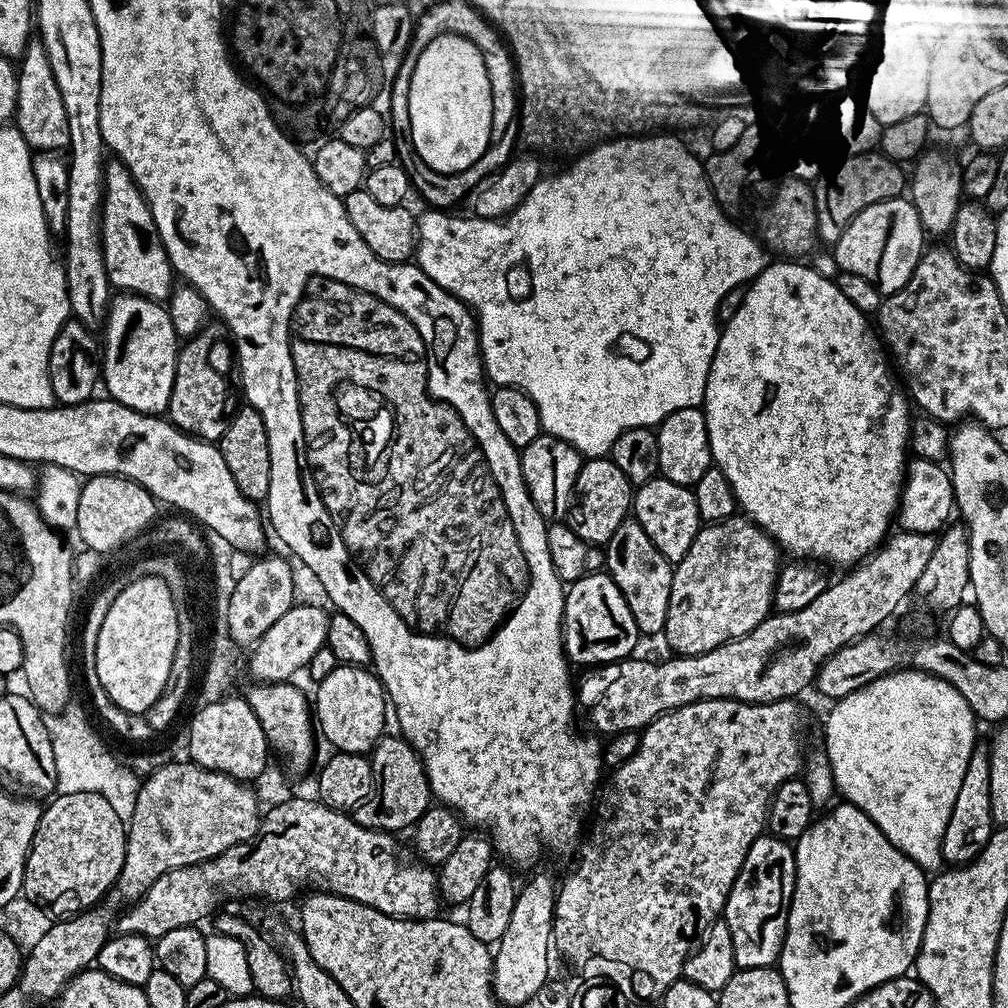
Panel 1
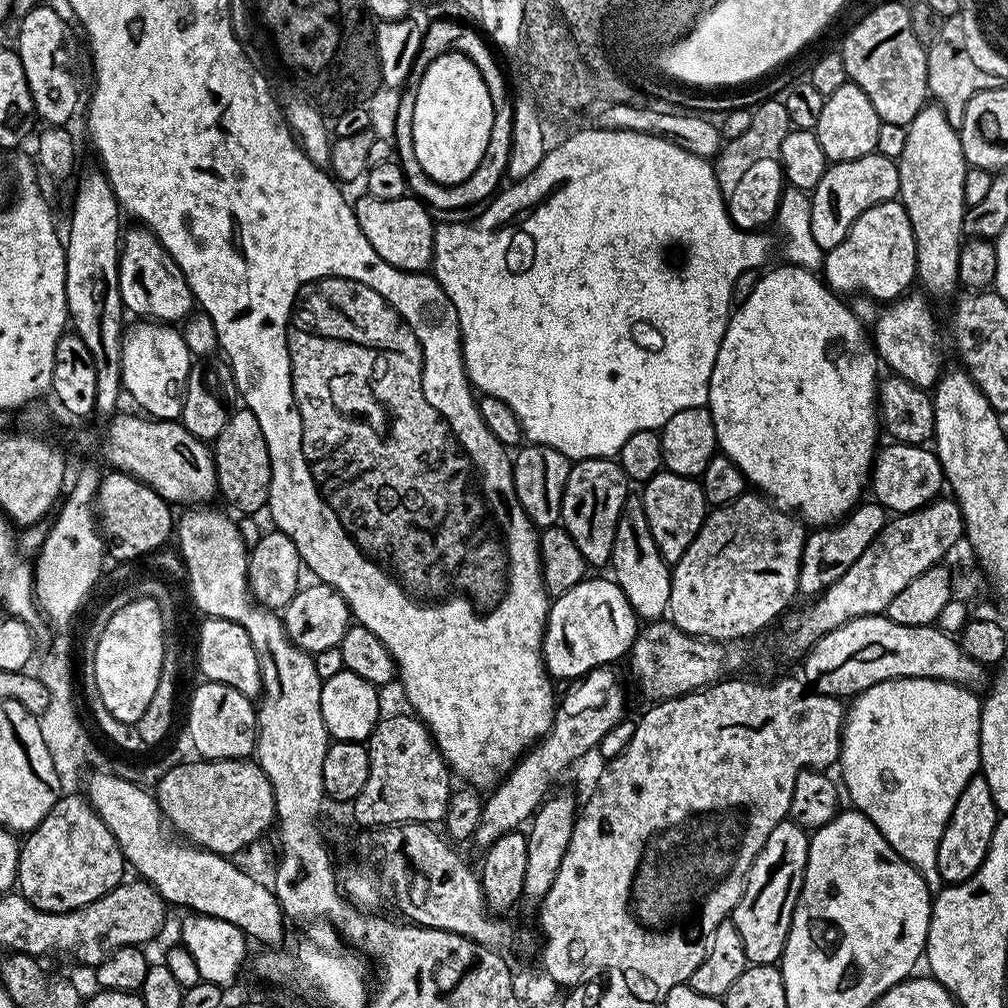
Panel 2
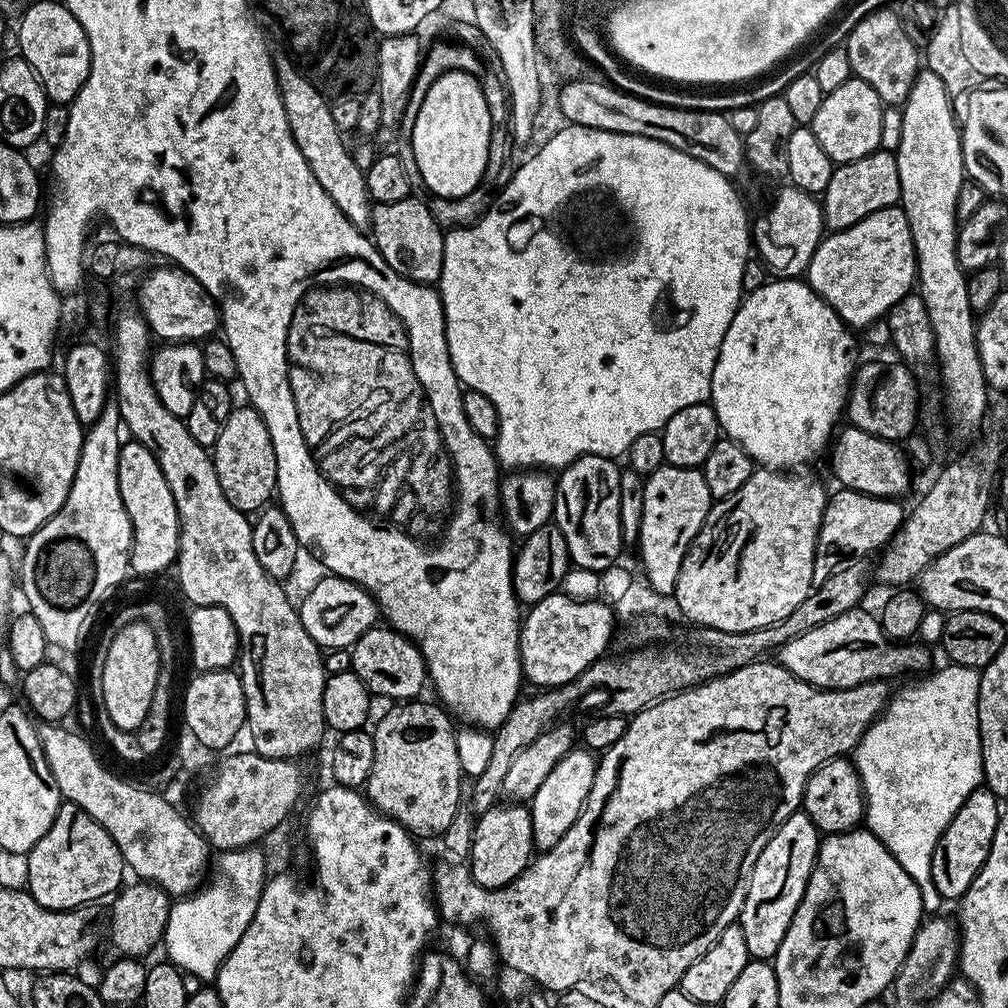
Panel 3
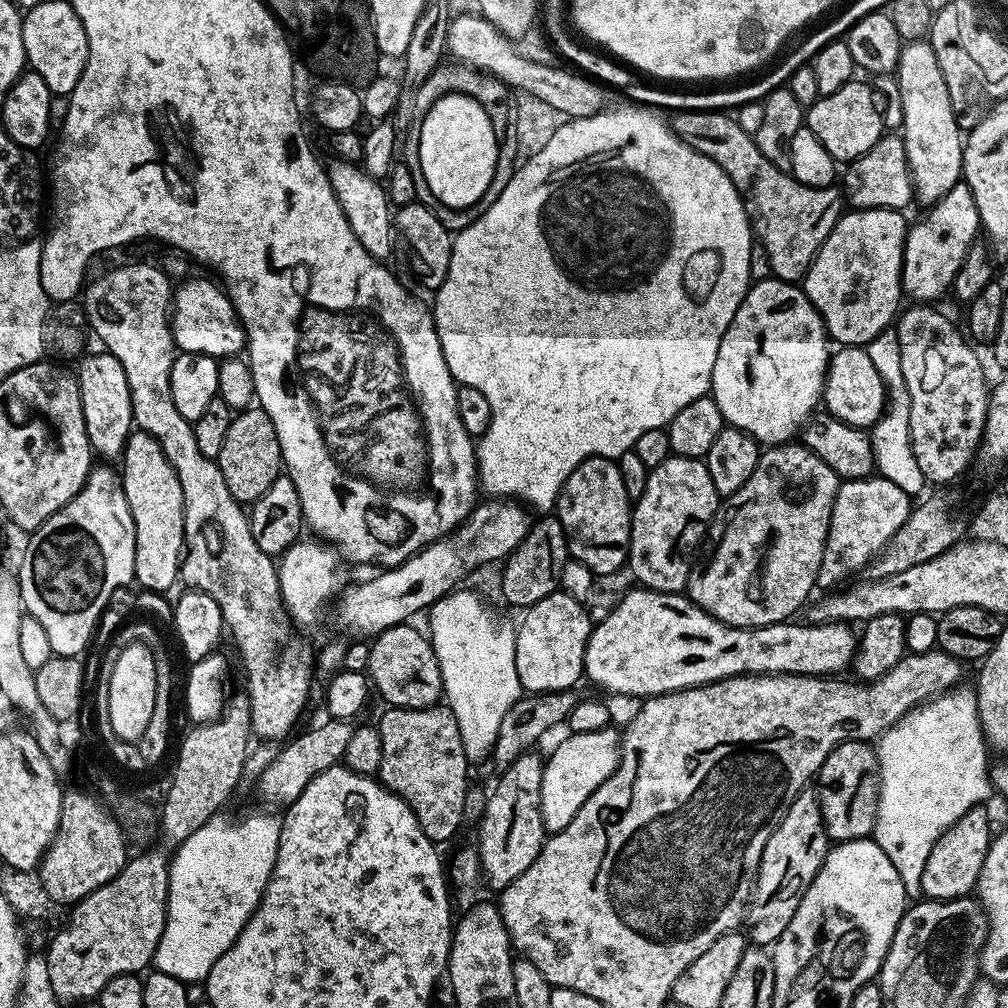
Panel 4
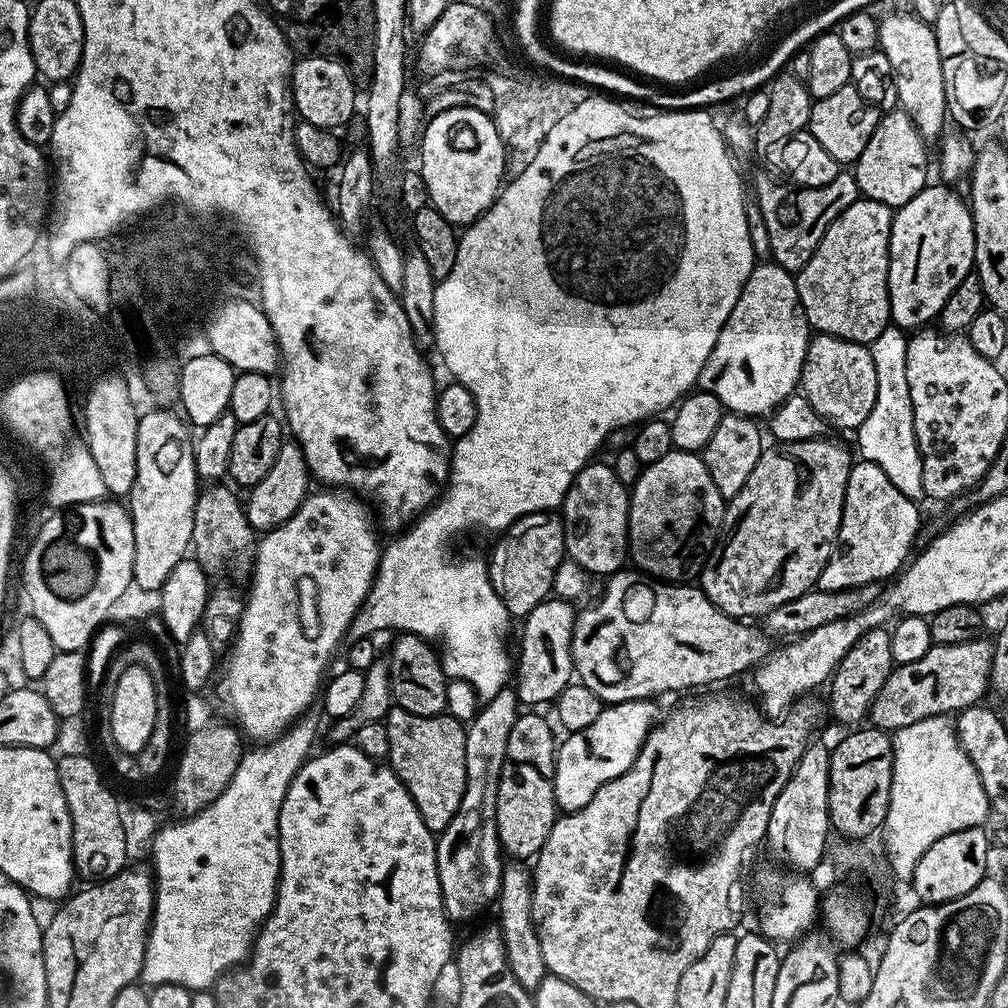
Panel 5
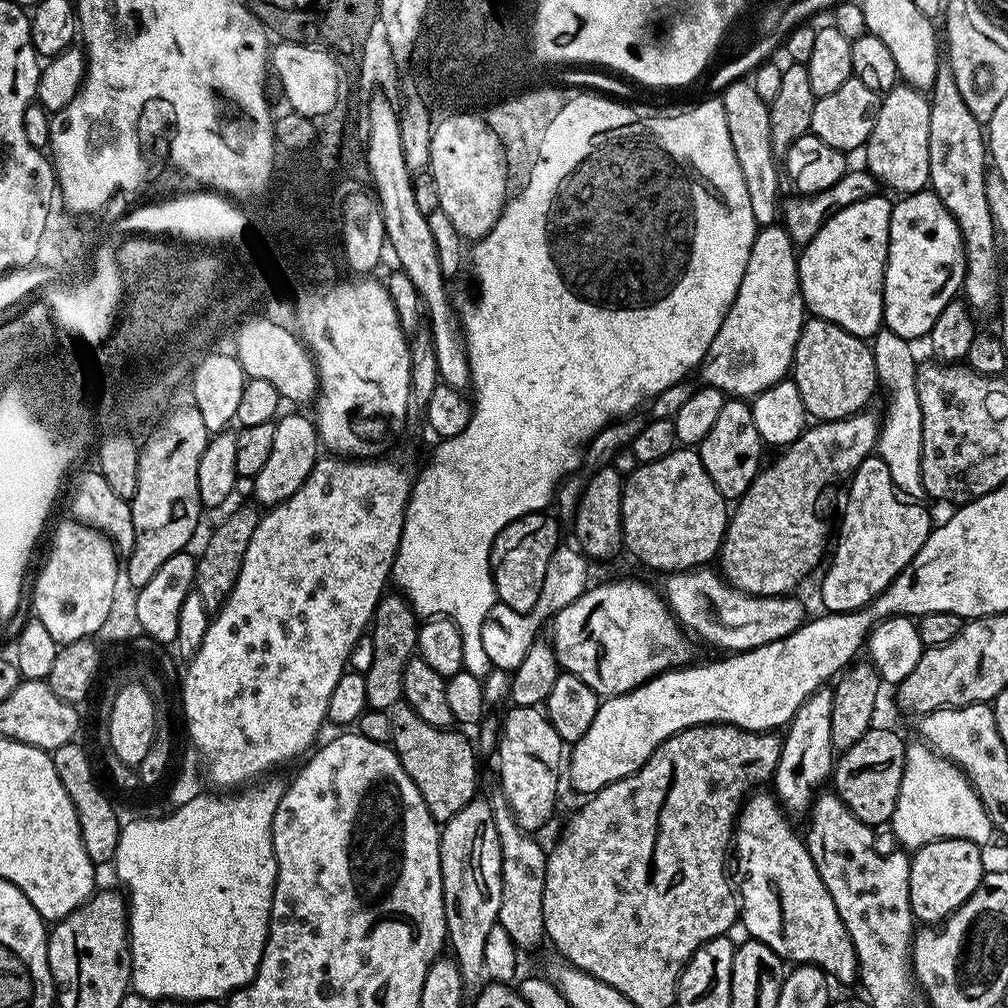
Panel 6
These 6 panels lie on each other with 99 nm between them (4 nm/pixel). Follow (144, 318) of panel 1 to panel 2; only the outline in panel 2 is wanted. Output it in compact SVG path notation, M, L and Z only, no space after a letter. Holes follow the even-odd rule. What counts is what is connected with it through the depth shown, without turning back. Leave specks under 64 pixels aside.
M136 322L124 333L122 342L122 388L132 395L137 409L158 420L180 420L184 408L184 388L194 357L179 327L164 322Z

